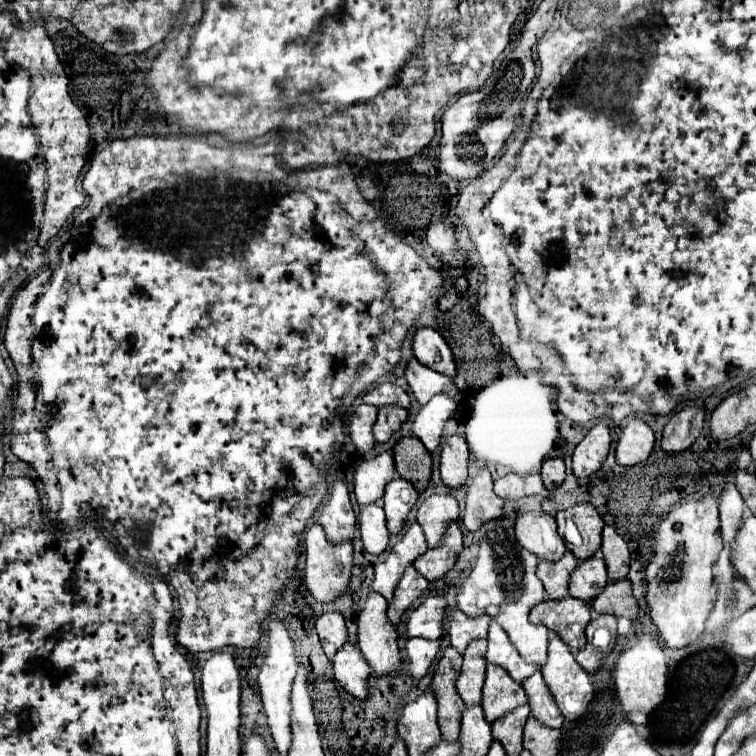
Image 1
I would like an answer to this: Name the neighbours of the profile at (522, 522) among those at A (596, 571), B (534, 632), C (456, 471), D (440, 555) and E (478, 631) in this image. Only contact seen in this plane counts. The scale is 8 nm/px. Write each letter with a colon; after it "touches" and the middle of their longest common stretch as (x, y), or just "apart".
A: apart
B: touches (523, 546)
C: apart
D: apart
E: apart

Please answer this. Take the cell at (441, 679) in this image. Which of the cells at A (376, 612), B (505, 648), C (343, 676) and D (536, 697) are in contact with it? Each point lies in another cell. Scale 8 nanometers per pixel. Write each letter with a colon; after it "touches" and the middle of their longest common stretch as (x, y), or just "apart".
A: apart
B: apart
C: apart
D: apart

